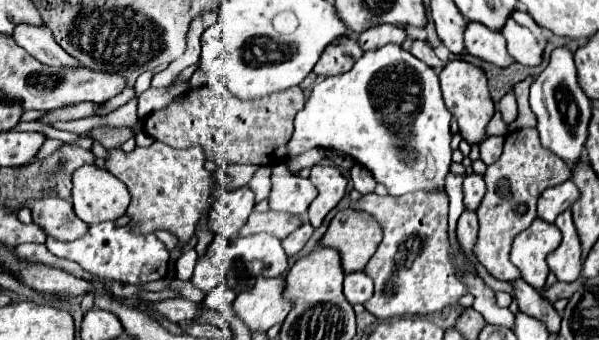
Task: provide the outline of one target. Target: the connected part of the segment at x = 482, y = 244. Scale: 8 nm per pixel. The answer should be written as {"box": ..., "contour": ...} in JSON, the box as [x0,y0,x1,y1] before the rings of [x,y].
{"box":[473,128,571,280],"contour":[[[519,128],[505,136],[505,146],[501,158],[487,168],[485,172],[487,194],[477,210],[479,218],[479,236],[473,246],[477,262],[495,278],[495,280],[517,280],[517,268],[509,260],[511,244],[519,232],[529,228],[537,218],[535,206],[537,198],[549,186],[557,186],[571,178],[569,168],[561,158],[557,158],[551,150],[543,148],[539,142],[539,134],[535,128]]]}

